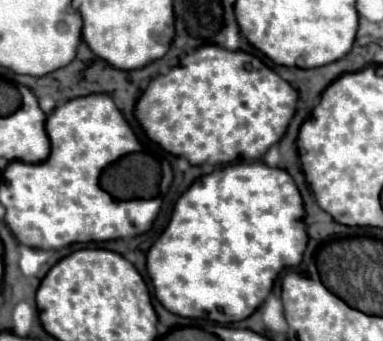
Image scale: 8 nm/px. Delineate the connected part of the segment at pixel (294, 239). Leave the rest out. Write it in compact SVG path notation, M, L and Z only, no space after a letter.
M248 162L248 164L232 164L232 166L220 168L220 170L212 172L212 174L206 174L206 176L198 178L178 198L166 230L154 242L154 246L148 250L146 266L148 266L148 272L150 272L152 284L154 284L156 298L162 302L162 306L166 310L170 310L170 312L174 312L178 316L186 316L186 318L210 318L214 322L218 320L220 324L230 324L230 322L238 322L238 320L248 318L266 300L266 296L270 294L270 290L274 286L276 276L280 274L280 270L290 268L290 266L298 266L302 262L302 256L304 256L304 250L306 250L306 244L308 244L308 232L306 232L304 218L306 218L306 210L304 210L300 190L296 188L292 176L282 168L272 168L272 166L268 166L264 162Z

